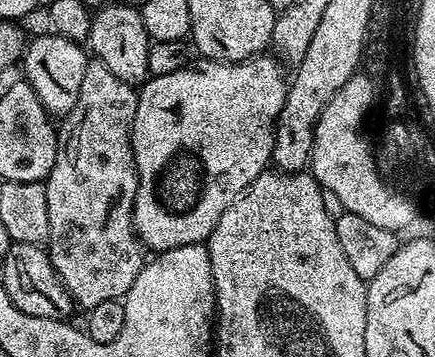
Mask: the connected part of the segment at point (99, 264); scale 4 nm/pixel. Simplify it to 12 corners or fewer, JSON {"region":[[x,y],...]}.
{"region":[[90,59],[43,182],[74,306],[124,298],[134,86]]}

